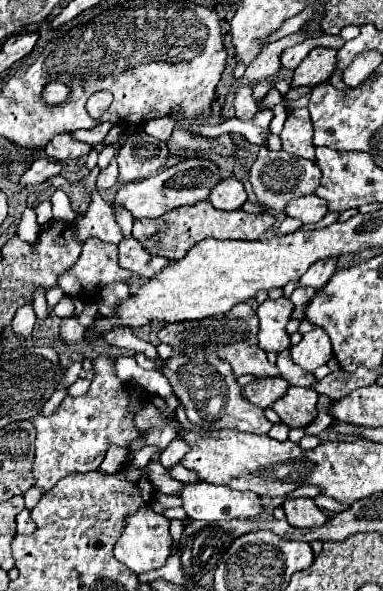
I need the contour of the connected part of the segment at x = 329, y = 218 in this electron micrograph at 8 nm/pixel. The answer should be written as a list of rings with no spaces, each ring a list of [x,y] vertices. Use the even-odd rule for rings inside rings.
[[[328,212],[326,214],[326,216],[321,219],[318,223],[316,223],[315,225],[302,225],[300,227],[299,230],[313,230],[313,229],[321,229],[324,228],[326,226],[329,226],[330,224],[332,224],[333,222],[335,222],[338,217],[339,217],[340,213],[338,212]]]

